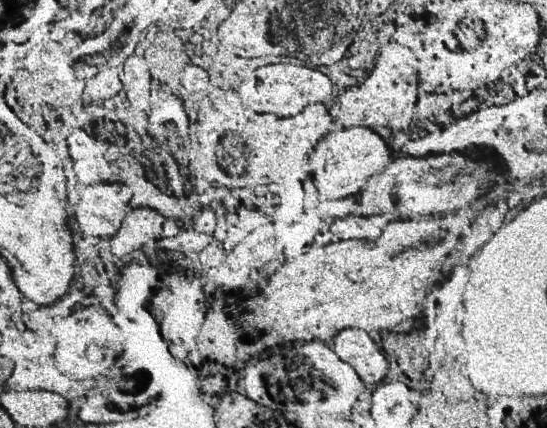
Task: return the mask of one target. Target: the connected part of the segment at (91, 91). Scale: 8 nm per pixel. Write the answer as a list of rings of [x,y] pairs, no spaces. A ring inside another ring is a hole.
[[[99,71],[97,75],[93,75],[89,79],[89,83],[83,89],[83,93],[93,103],[97,103],[97,101],[109,101],[109,99],[117,97],[119,91],[121,91],[121,83],[119,83],[117,75],[111,73],[111,71]]]

